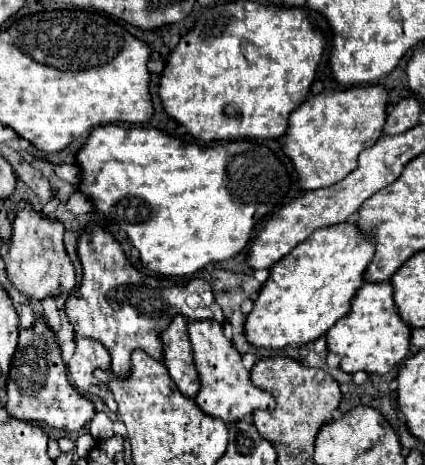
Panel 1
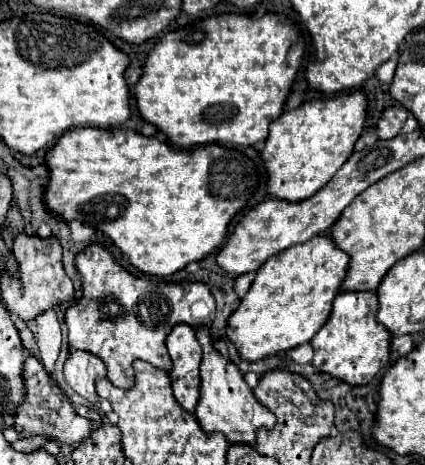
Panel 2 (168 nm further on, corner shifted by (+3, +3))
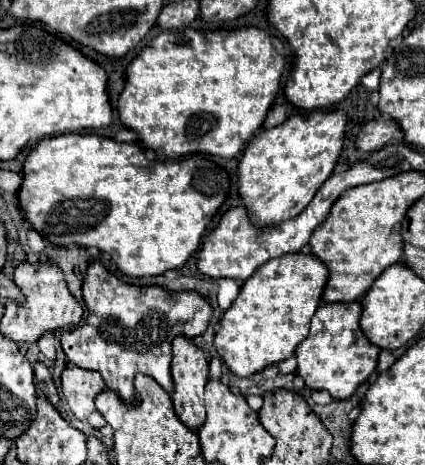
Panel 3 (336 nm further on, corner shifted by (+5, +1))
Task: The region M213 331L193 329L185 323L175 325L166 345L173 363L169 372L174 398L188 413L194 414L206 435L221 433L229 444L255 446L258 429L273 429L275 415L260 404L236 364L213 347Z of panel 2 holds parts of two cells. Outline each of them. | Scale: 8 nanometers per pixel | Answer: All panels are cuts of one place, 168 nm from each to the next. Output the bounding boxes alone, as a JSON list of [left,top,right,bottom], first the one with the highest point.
[[166,323,203,414],[194,327,276,446]]

